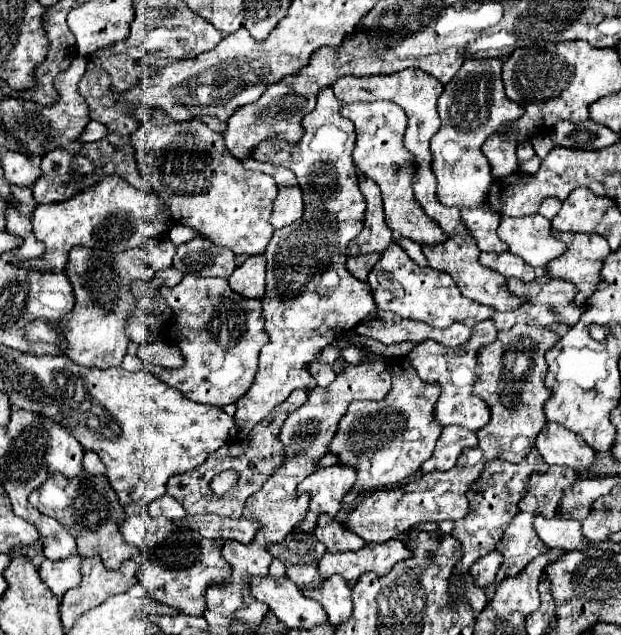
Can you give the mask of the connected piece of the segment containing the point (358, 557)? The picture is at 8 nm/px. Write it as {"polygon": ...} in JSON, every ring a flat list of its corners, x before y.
{"polygon":[[389,540,383,544,367,544,357,552,327,552,319,560,319,570,323,578,331,574,341,574,347,582,355,582,365,572,375,572,377,576,389,574,389,570,405,560,411,558,413,552,401,540]]}

